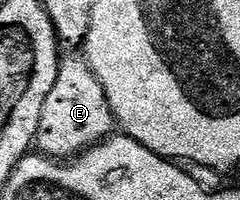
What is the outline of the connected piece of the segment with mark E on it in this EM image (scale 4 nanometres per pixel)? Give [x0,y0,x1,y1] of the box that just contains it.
[37,58,116,161]

